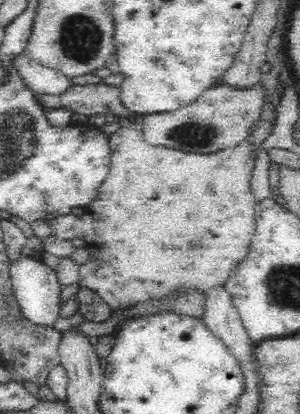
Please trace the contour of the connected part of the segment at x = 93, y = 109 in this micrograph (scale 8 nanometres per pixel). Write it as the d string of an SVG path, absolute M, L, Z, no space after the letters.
M103 84L73 85L61 95L41 95L45 110L53 107L69 107L71 111L100 120L107 112L116 116L129 117L129 111L120 100L120 87Z

